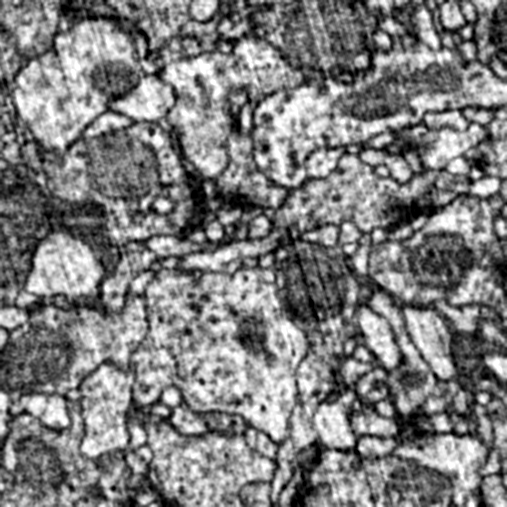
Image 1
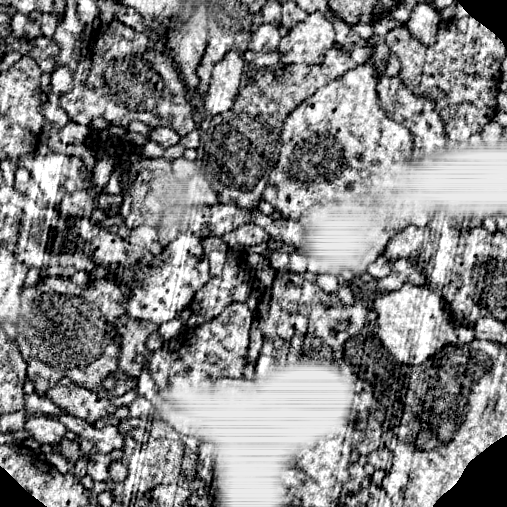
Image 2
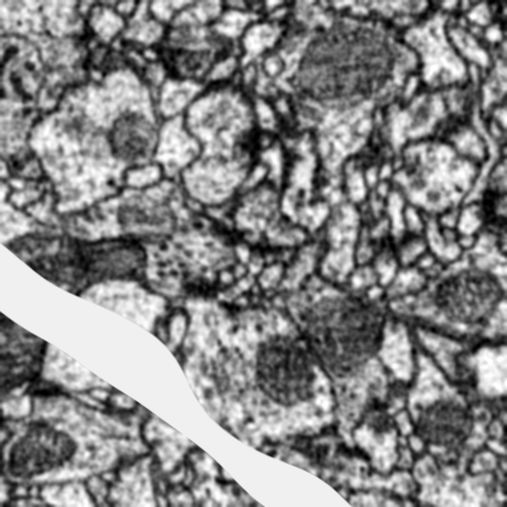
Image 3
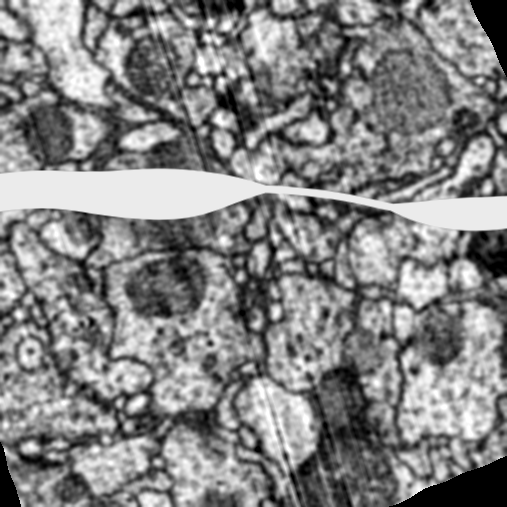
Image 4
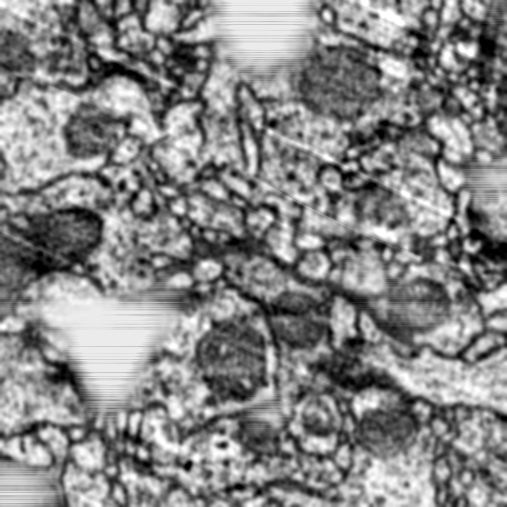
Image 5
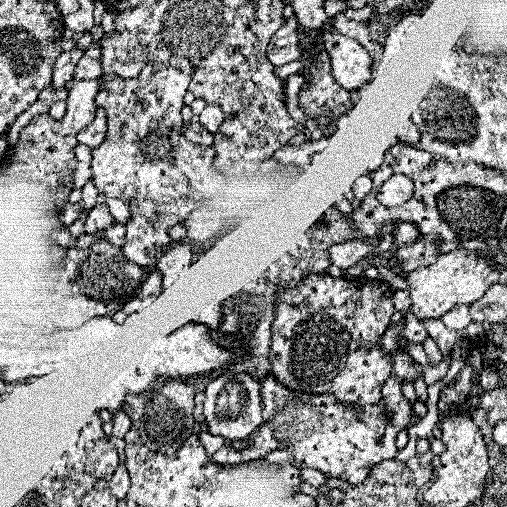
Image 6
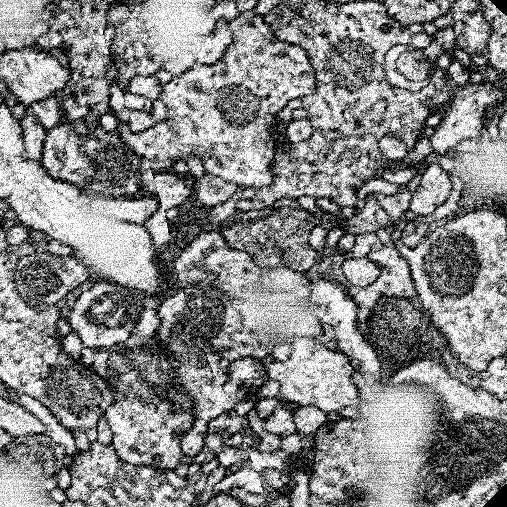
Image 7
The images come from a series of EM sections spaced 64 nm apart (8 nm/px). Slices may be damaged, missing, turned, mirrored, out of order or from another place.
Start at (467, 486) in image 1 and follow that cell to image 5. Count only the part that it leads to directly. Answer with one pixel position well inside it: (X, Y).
(399, 490)

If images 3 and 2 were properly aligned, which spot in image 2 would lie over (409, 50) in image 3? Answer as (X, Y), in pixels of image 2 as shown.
(20, 295)

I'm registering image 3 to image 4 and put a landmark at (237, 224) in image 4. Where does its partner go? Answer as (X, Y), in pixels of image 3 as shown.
(303, 288)

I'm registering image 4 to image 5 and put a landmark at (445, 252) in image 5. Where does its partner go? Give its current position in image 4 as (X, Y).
(215, 47)

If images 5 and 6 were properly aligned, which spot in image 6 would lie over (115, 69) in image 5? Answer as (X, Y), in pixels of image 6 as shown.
(420, 8)

